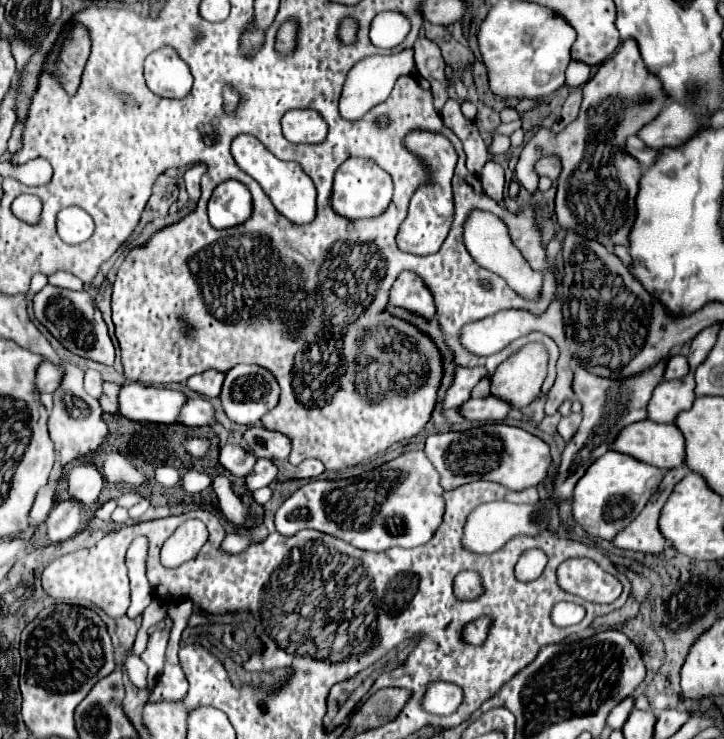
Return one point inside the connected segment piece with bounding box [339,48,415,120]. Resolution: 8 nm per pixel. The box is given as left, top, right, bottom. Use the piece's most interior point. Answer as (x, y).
(370, 81)

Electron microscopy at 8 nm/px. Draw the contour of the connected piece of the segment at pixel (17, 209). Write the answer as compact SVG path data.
M23 194L23 196L19 196L19 198L13 202L11 210L13 210L15 216L19 216L21 220L27 220L29 224L33 224L35 220L39 220L41 200L39 200L37 196L27 196L27 194Z

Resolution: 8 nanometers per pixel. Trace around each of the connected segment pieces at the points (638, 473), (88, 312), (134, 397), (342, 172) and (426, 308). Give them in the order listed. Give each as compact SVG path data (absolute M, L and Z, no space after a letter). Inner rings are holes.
M605 452L579 478L573 490L571 514L587 534L611 540L621 528L625 528L627 524L631 524L631 520L635 520L635 516L643 510L643 506L659 486L661 478L663 478L661 468L643 464L619 452Z
M47 284L41 292L35 294L33 298L33 310L35 310L35 318L73 354L93 360L93 362L101 362L107 366L113 366L115 362L115 348L113 342L107 334L107 330L101 330L99 324L95 324L93 320L93 300L87 292L75 292L75 290L63 290L63 288L55 288L51 284Z
M125 382L119 390L117 414L135 422L175 422L187 396L169 388L143 386L141 382Z
M349 158L343 162L335 174L333 184L333 210L345 218L373 218L383 208L387 208L389 200L392 199L393 184L387 172L383 172L373 160L369 158Z
M403 272L389 294L389 306L405 308L417 316L423 316L425 320L435 318L435 304L431 300L431 294L427 292L423 280L419 276L411 276L411 272Z

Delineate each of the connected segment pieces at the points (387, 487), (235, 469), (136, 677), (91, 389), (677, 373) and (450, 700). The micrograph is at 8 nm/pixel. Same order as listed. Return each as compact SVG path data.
M405 452L399 458L363 472L361 476L347 478L347 480L311 480L309 484L301 486L293 496L289 496L275 514L275 530L283 536L293 536L303 528L313 528L335 538L341 538L355 548L383 552L391 546L401 548L415 548L425 544L433 534L435 528L441 524L443 516L443 488L439 486L439 474L435 472L433 464L427 460L425 452Z
M233 444L223 446L219 452L219 464L233 476L241 476L241 478L251 472L255 460L257 458L253 454L247 454L241 446L233 446Z
M127 656L125 658L125 672L129 676L129 680L137 686L137 688L147 688L147 666L141 658L135 656Z
M85 370L85 380L83 382L85 382L85 390L87 390L89 396L93 396L93 398L101 396L103 380L101 380L101 374L97 370Z
M673 354L669 356L667 364L665 364L665 380L673 380L673 378L683 378L689 372L689 364L687 358L683 354Z
M429 682L421 708L435 716L453 714L459 708L459 686L451 682Z

